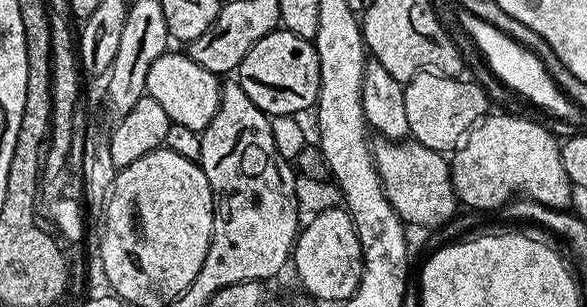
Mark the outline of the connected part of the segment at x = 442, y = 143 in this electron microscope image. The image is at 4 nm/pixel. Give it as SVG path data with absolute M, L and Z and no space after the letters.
M420 72L407 81L407 126L409 136L418 144L442 154L452 153L462 143L466 133L476 128L490 111L484 90L465 79L443 76L436 72Z

